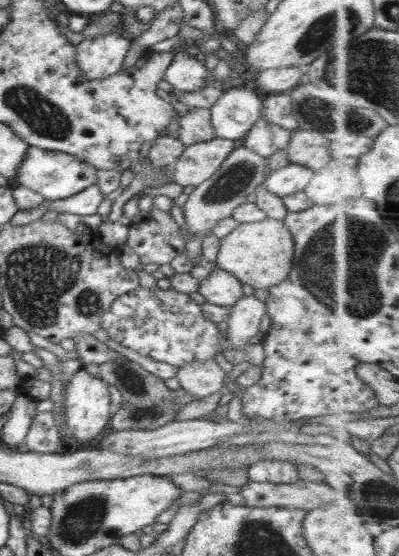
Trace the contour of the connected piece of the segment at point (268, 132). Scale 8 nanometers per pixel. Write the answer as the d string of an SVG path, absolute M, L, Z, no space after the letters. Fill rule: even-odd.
M260 116L240 143L262 157L270 158L276 151L287 148L291 133L291 130L284 129Z

